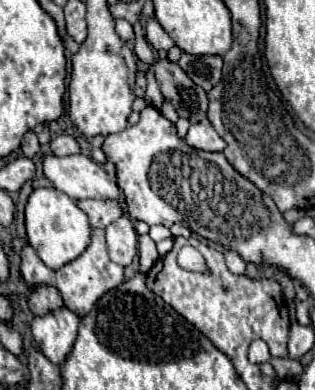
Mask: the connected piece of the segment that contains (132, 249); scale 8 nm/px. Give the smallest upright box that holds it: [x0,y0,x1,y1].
[106,215,138,265]

